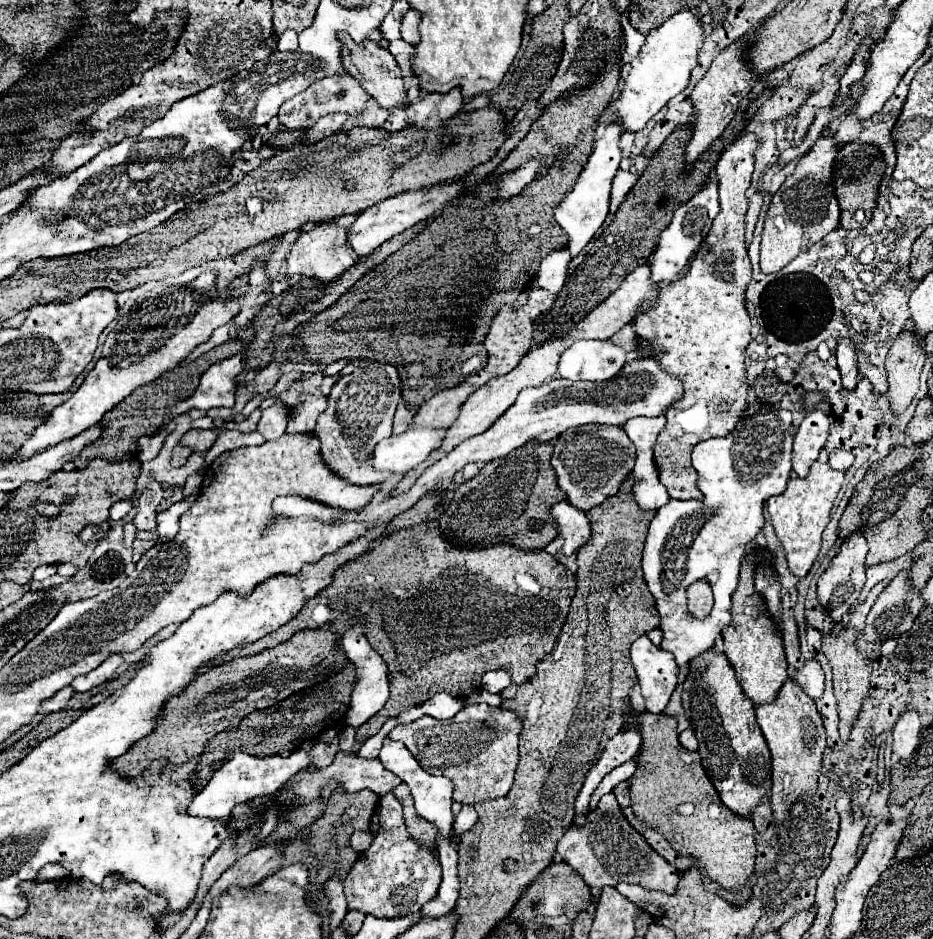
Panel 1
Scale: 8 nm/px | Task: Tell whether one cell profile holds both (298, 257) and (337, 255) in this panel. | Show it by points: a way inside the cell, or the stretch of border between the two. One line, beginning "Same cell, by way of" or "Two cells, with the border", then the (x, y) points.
Same cell, by way of (318, 261)

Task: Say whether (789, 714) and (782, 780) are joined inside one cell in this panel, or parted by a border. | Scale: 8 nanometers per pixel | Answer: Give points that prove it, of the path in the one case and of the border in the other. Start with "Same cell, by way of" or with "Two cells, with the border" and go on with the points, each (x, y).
Same cell, by way of (784, 765), (779, 780)

